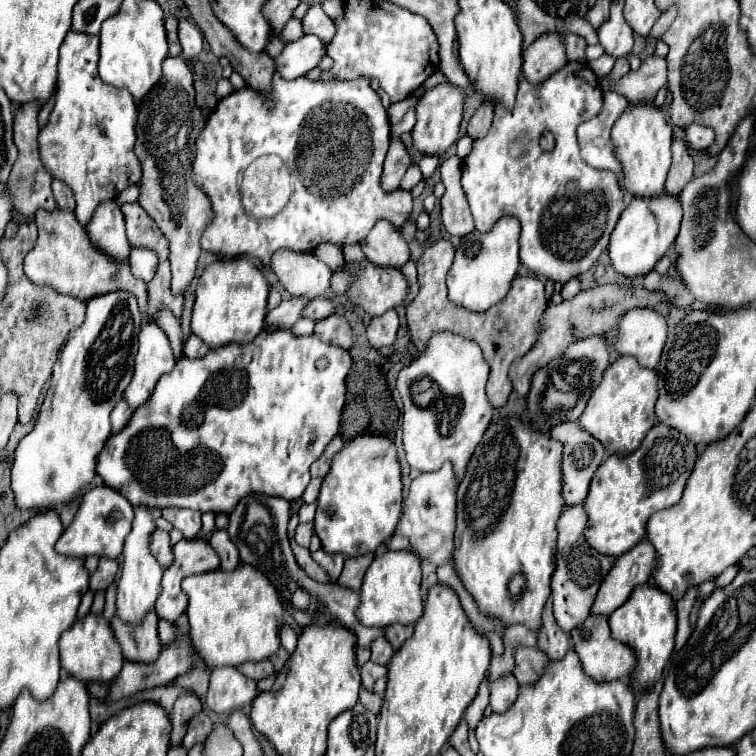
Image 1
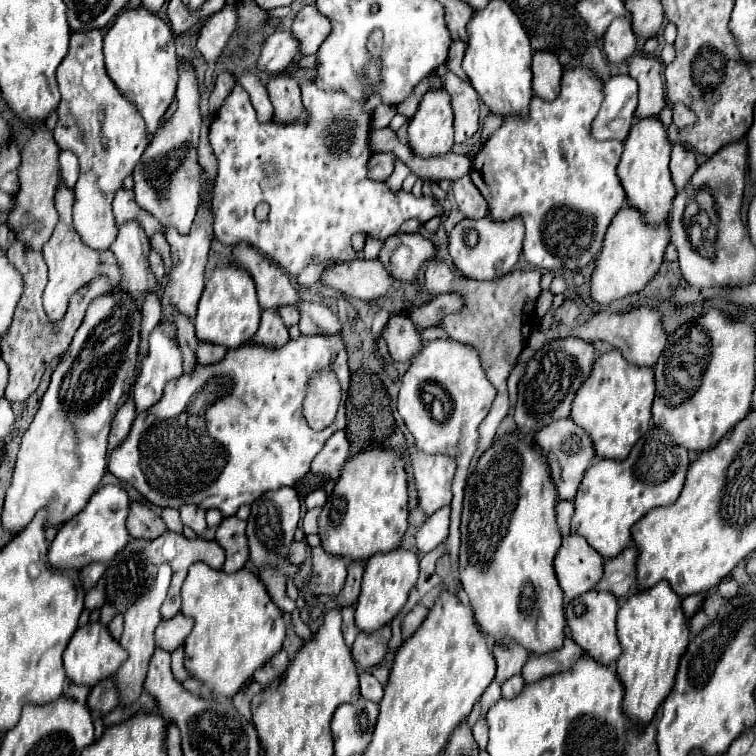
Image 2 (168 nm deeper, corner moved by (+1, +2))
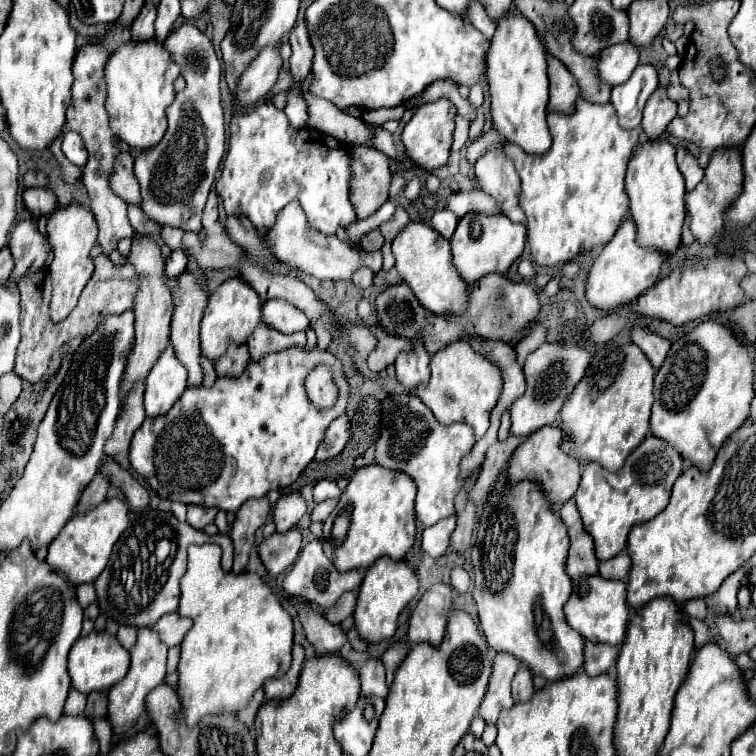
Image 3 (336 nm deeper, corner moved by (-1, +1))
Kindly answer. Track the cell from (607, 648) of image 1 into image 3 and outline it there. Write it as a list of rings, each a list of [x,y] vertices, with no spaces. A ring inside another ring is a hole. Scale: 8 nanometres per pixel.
[[[582,575],[572,581],[570,599],[564,605],[564,613],[572,629],[580,631],[590,641],[620,645],[626,637],[628,627],[628,603],[626,603],[626,583],[616,579],[604,579],[602,575]]]

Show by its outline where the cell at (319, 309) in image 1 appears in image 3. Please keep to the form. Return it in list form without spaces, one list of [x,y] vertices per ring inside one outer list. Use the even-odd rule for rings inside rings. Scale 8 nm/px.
[[[270,299],[262,305],[262,323],[282,333],[294,333],[310,325],[308,317],[284,299]]]

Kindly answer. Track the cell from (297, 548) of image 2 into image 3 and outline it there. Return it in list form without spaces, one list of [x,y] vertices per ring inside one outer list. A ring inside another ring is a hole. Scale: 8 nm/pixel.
[[[292,527],[286,533],[274,531],[270,537],[266,537],[258,545],[258,553],[266,571],[272,577],[278,577],[296,561],[300,547],[302,547],[302,533],[298,527]]]

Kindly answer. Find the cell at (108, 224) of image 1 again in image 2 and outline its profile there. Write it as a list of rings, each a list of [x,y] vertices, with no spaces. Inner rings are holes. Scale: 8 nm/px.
[[[120,224],[118,236],[108,250],[116,256],[118,266],[122,268],[122,290],[130,292],[136,304],[140,304],[138,300],[142,298],[142,292],[158,288],[154,276],[150,276],[150,266],[146,260],[150,242],[138,224]]]

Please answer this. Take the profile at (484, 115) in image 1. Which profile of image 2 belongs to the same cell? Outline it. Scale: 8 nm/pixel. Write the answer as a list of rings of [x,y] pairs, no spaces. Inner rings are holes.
[[[488,114],[486,118],[484,118],[484,124],[482,124],[482,132],[480,132],[480,140],[482,142],[486,142],[488,138],[490,138],[490,134],[496,130],[496,128],[500,128],[502,126],[502,116],[494,116],[494,114]]]

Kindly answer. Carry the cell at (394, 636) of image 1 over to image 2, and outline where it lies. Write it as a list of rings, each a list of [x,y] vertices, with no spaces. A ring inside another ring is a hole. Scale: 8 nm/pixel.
[[[414,606],[414,608],[404,616],[402,626],[400,626],[400,628],[402,628],[402,640],[410,638],[410,636],[418,630],[418,626],[424,622],[426,614],[428,614],[428,610],[426,610],[424,606]]]

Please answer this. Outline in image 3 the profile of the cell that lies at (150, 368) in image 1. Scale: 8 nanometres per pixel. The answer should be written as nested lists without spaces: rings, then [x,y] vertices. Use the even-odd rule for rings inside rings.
[[[168,347],[156,365],[152,367],[146,379],[146,393],[144,393],[144,407],[148,417],[162,417],[166,415],[176,399],[186,389],[186,369],[176,359],[174,349]]]

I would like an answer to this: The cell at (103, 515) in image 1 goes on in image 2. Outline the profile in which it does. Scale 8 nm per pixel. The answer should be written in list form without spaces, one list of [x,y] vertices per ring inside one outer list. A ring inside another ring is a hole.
[[[122,486],[98,488],[90,498],[90,502],[86,504],[86,508],[60,526],[50,546],[50,562],[60,568],[76,568],[76,570],[80,570],[84,564],[90,562],[108,564],[130,542],[126,530],[128,514],[130,514],[130,498]]]

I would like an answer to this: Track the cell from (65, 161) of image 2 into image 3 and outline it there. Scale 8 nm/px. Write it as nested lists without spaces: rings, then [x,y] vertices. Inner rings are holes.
[[[64,131],[64,135],[62,135],[62,151],[78,167],[82,167],[86,163],[86,159],[88,159],[84,139],[76,131]]]

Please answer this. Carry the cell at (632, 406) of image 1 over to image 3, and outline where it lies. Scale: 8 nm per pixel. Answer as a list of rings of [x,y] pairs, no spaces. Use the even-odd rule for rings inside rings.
[[[608,343],[598,349],[592,355],[586,375],[560,409],[560,429],[564,431],[562,451],[578,461],[596,461],[610,471],[618,471],[626,457],[650,433],[654,375],[656,369],[634,343]]]

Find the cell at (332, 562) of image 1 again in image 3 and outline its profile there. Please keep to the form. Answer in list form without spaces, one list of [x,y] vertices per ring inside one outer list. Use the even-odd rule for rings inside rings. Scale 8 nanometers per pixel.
[[[314,539],[314,541],[310,541],[310,543],[302,549],[298,561],[296,561],[294,567],[286,573],[282,587],[284,587],[284,591],[286,591],[288,595],[300,595],[300,597],[304,597],[304,599],[308,599],[308,601],[314,601],[314,603],[318,603],[318,605],[328,607],[328,605],[336,603],[336,599],[338,599],[342,593],[358,589],[360,583],[362,583],[362,577],[360,577],[360,573],[358,573],[356,569],[354,569],[354,571],[348,571],[348,573],[338,573],[336,567],[334,567],[334,563],[324,555],[324,551],[322,551],[322,541]]]

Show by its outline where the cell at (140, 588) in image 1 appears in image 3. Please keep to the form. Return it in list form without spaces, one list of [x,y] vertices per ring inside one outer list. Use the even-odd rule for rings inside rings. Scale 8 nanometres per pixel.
[[[150,627],[138,629],[138,643],[130,649],[130,655],[132,655],[130,671],[120,683],[116,683],[108,691],[108,719],[112,723],[114,733],[120,735],[120,733],[128,731],[134,725],[134,721],[144,713],[146,695],[156,685],[160,685],[160,681],[164,681],[164,675],[166,675],[166,651],[168,651],[168,647],[164,643],[160,643],[158,635]]]

